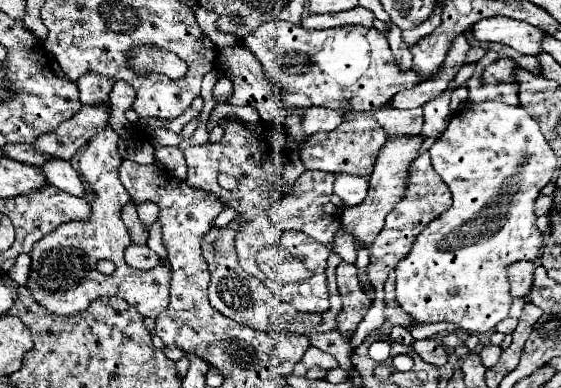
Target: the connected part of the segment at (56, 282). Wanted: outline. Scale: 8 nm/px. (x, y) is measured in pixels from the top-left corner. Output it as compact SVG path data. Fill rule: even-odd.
M105 127L93 141L89 141L83 149L79 159L81 175L85 177L87 185L95 191L95 201L91 203L91 217L89 221L71 221L55 229L53 233L45 235L41 241L35 243L31 255L31 275L27 289L37 299L39 305L49 309L57 315L77 315L89 307L91 301L97 297L121 297L131 303L143 317L157 317L169 305L169 281L171 269L159 263L151 271L137 271L131 269L125 259L123 251L129 247L129 231L121 221L121 207L131 201L129 193L119 181L119 165L121 155L117 151L119 135ZM99 259L111 259L115 263L113 275L103 275L95 269Z

